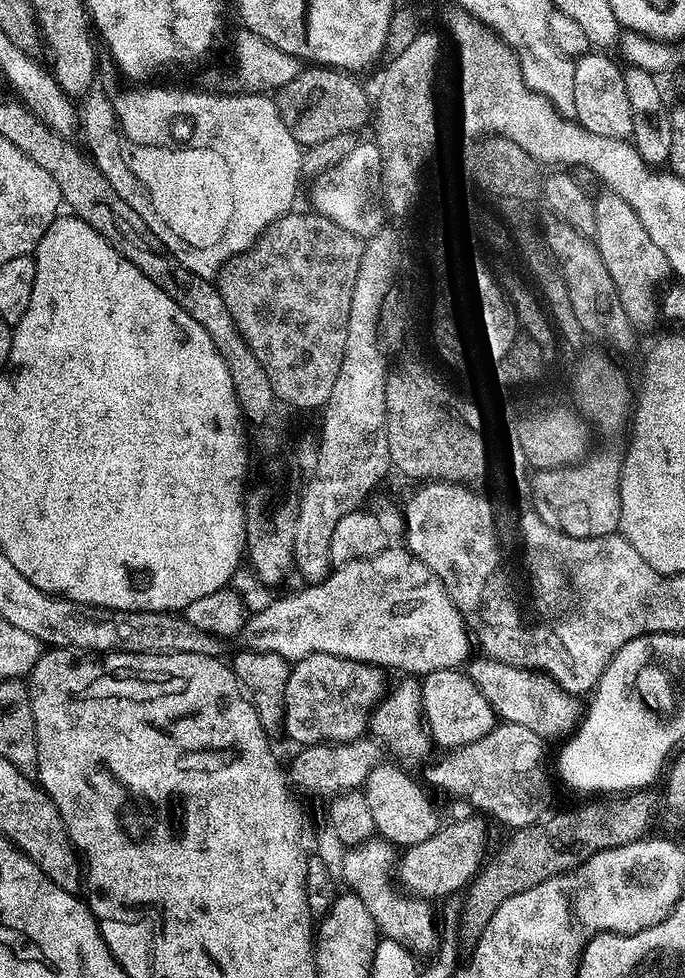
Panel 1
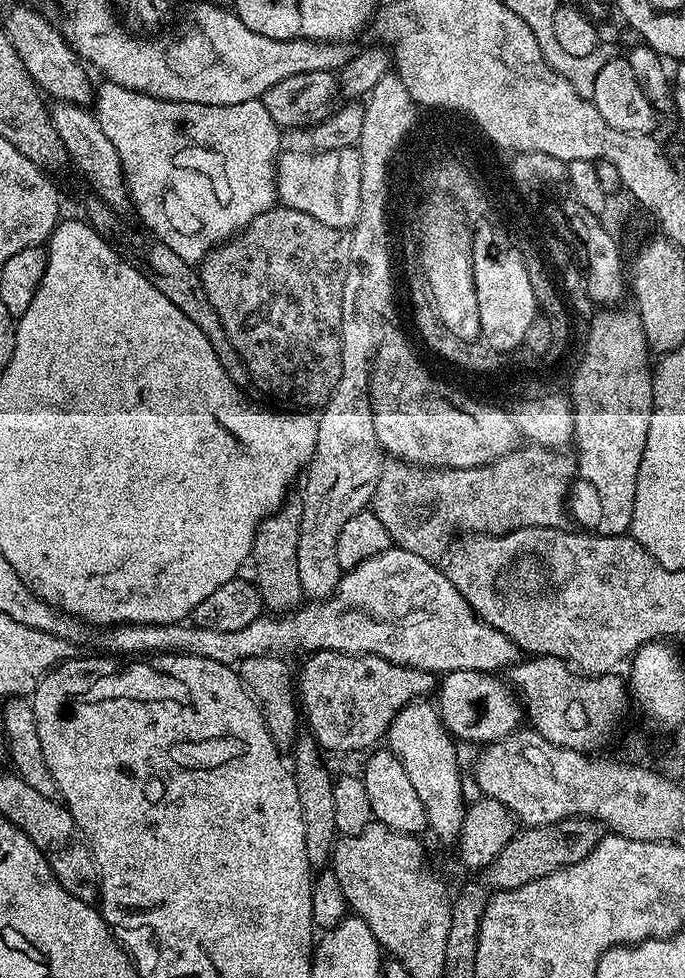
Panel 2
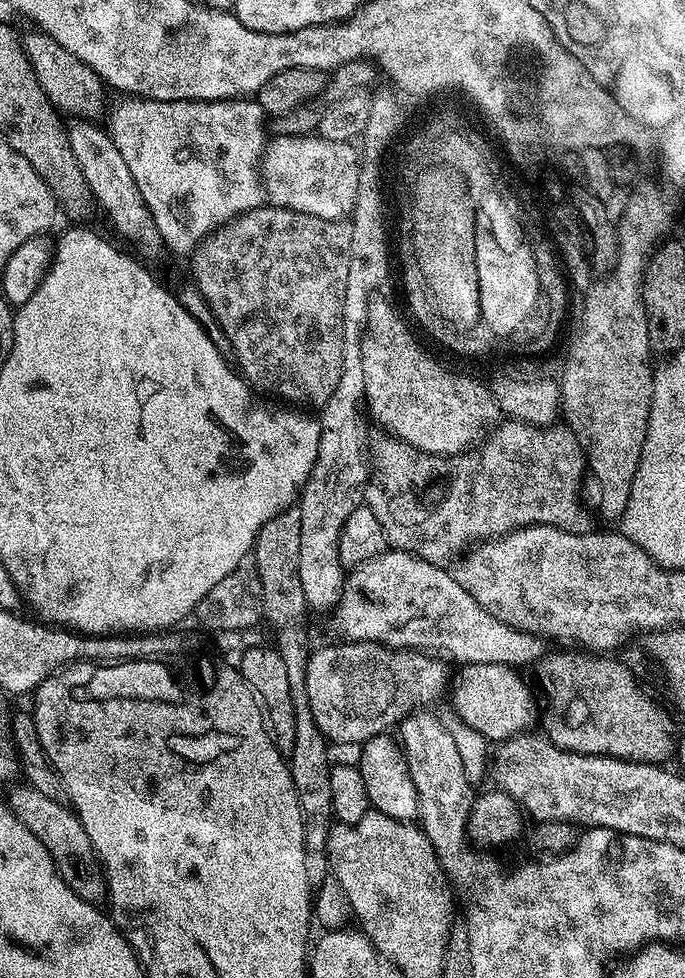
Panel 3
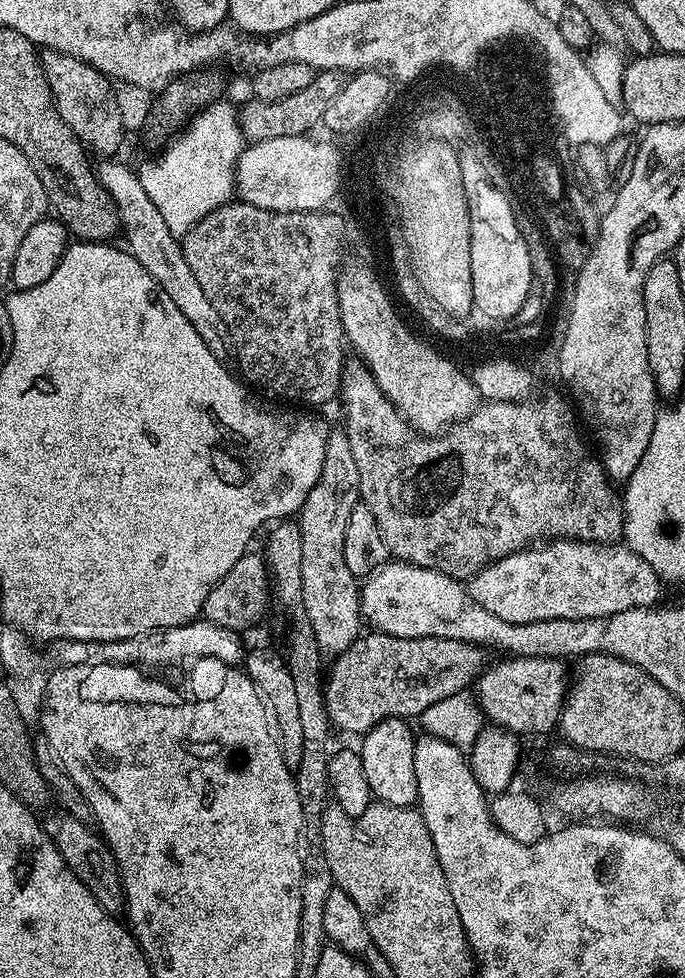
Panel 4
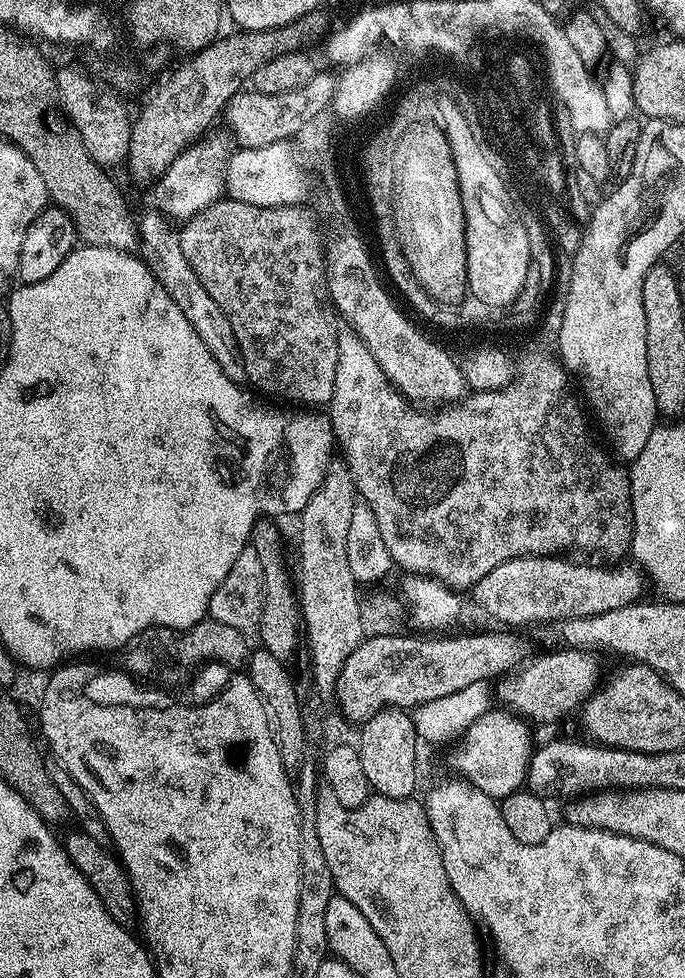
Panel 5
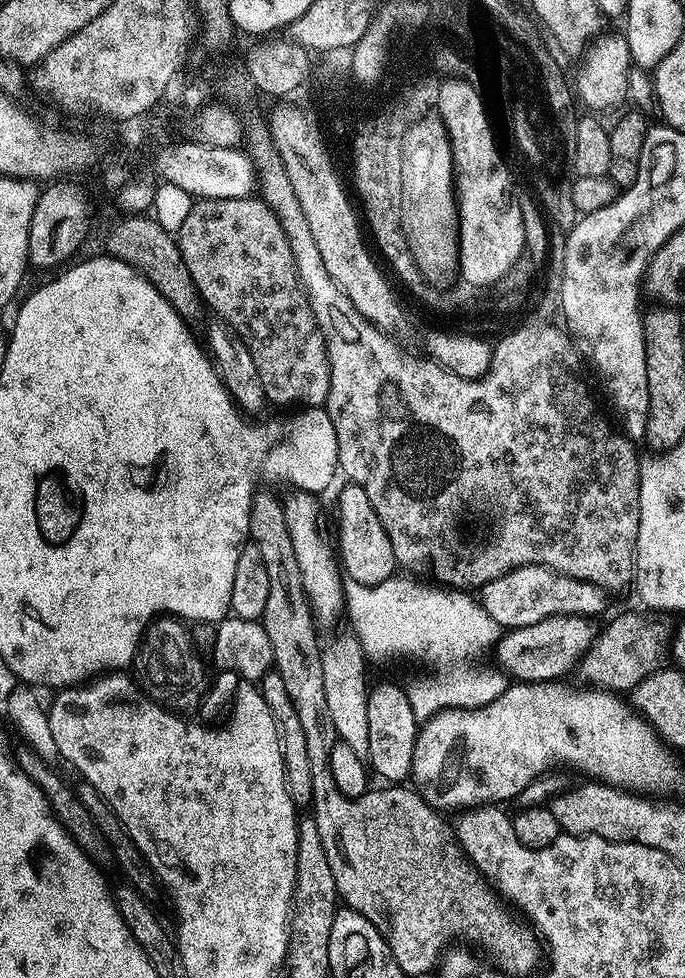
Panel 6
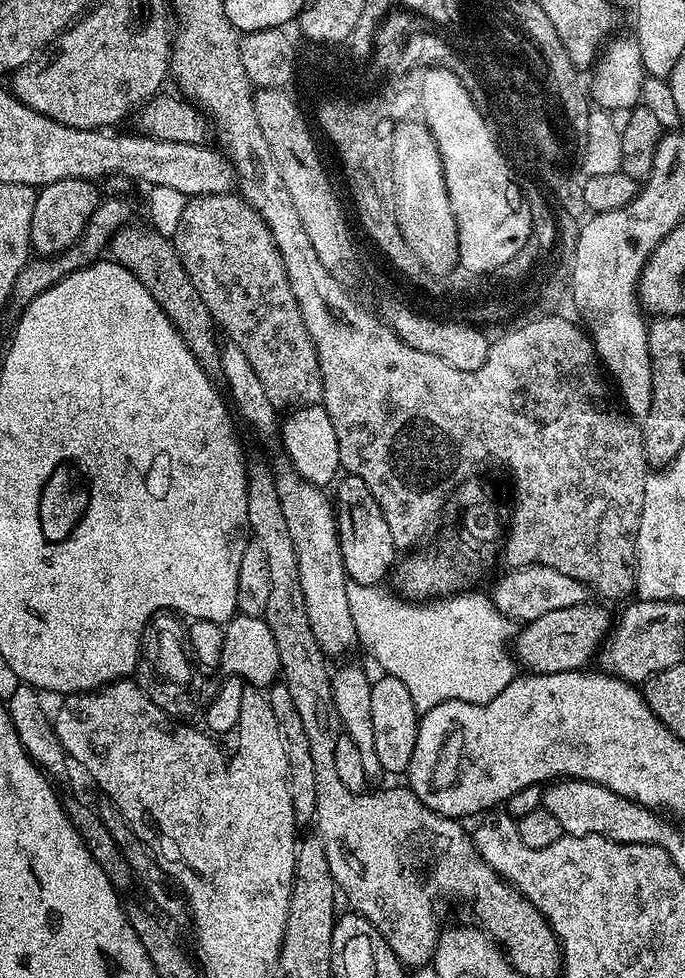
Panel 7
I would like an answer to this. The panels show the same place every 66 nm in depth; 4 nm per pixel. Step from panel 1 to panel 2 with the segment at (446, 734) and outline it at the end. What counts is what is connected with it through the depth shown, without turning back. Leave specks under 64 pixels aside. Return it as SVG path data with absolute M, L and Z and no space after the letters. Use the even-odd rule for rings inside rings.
M458 670L447 673L439 681L438 711L444 727L452 733L453 737L461 738L466 742L491 742L499 740L510 731L508 716L515 714L518 700L513 689L505 681L504 685L498 677L499 675L491 672Z

